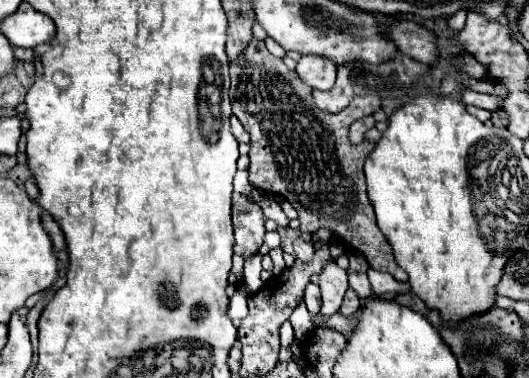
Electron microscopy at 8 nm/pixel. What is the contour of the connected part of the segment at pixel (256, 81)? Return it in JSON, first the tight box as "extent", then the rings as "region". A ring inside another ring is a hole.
{"extent":[230,38,406,282],"region":[[[252,38],[244,54],[240,54],[240,58],[234,64],[230,64],[230,78],[232,78],[232,86],[230,86],[232,112],[242,122],[242,126],[246,126],[252,138],[250,152],[248,152],[250,184],[270,196],[286,198],[298,212],[302,234],[312,234],[320,228],[326,228],[334,236],[342,238],[348,246],[362,252],[374,270],[388,272],[398,282],[406,282],[406,272],[396,264],[388,240],[376,226],[374,208],[366,194],[366,180],[364,180],[362,166],[366,156],[372,152],[374,142],[362,142],[360,146],[352,146],[348,140],[348,126],[354,120],[376,112],[380,108],[380,96],[356,96],[342,112],[324,114],[314,106],[310,96],[312,88],[298,78],[296,70],[286,68],[286,64],[280,58],[272,56],[266,50],[264,42],[256,38]]]}

